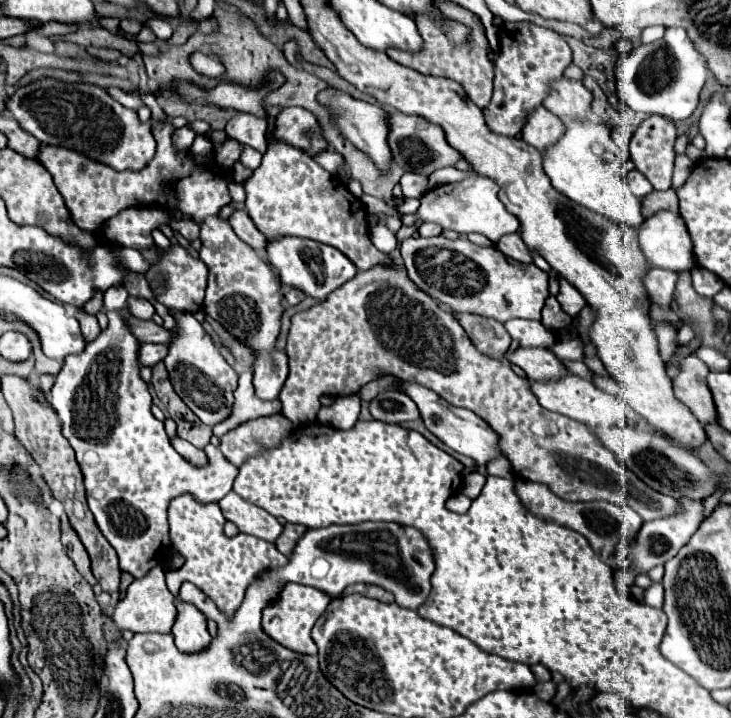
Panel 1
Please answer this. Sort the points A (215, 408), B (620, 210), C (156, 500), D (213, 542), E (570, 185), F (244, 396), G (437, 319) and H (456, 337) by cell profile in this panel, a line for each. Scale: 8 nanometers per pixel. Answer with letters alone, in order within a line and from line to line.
A
B E
C
D
F
G H

